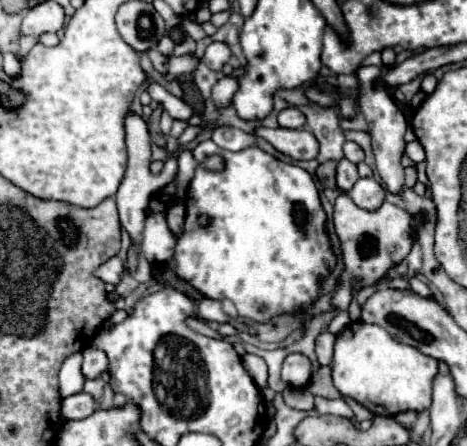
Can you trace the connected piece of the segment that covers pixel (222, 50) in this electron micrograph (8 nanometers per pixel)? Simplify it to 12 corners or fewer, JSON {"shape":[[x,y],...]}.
{"shape":[[211,43],[203,63],[219,71],[231,57],[225,43]]}

